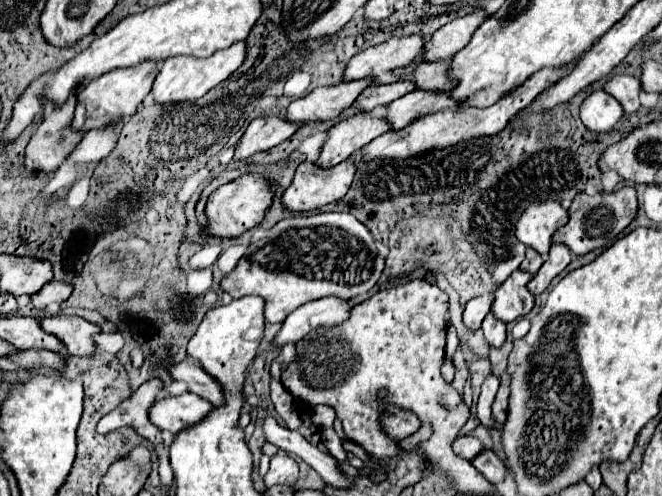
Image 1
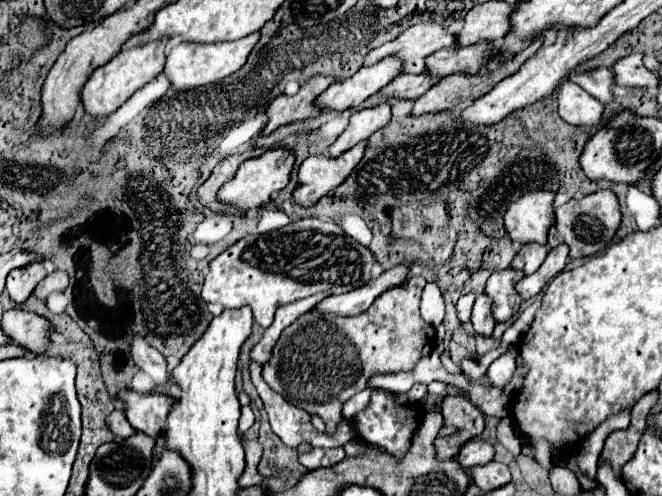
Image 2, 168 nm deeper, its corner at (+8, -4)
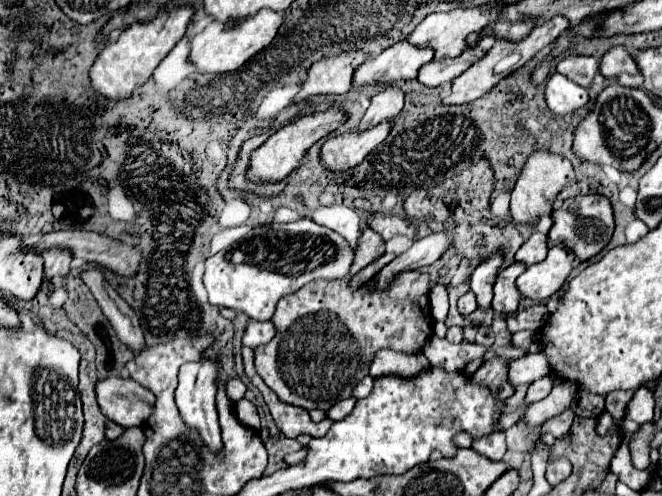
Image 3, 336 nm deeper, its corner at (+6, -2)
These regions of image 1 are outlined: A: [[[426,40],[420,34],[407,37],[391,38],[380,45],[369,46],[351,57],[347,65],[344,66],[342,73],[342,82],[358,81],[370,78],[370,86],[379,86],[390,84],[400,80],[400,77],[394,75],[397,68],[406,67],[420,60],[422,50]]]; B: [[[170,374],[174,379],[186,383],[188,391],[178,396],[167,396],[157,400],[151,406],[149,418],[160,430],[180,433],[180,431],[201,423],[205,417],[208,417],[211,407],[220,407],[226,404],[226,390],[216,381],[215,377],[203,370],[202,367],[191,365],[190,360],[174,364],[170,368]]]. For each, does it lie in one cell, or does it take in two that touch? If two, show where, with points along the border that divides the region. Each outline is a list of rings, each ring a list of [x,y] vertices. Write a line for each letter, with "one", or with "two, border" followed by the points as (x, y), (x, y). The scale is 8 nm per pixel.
A: one
B: two, border (189, 392), (198, 394), (207, 400), (211, 406)

